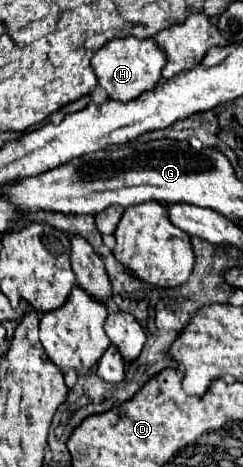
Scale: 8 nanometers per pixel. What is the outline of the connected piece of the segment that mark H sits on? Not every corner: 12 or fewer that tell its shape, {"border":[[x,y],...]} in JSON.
{"border":[[114,38],[92,58],[98,84],[130,102],[162,78],[152,38]]}

